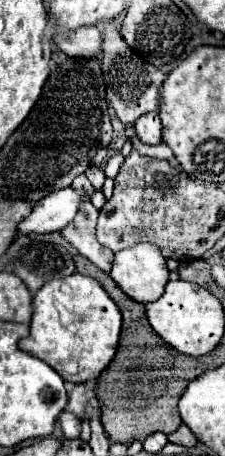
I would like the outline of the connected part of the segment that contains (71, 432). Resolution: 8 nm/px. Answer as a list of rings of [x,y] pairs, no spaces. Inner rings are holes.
[[[62,412],[60,426],[62,426],[62,432],[64,432],[66,440],[80,436],[80,418],[78,416],[74,416],[70,412]]]

